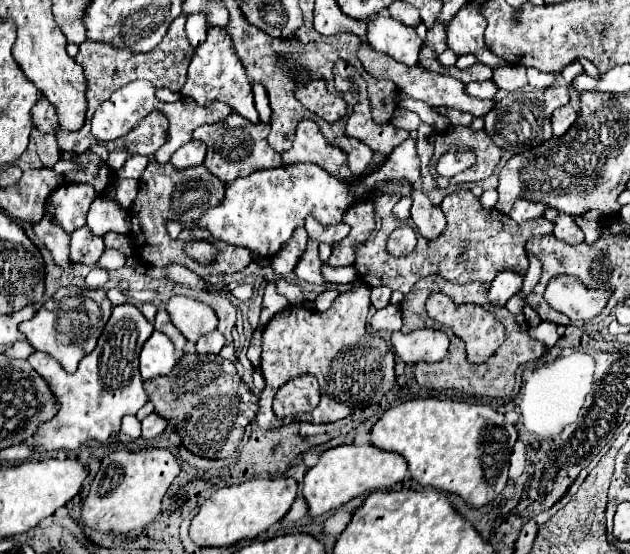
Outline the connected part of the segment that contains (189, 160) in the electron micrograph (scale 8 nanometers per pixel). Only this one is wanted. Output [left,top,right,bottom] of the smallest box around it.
[171,140,205,168]

